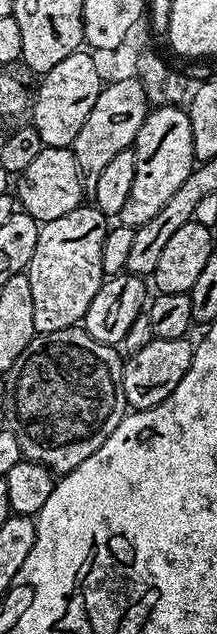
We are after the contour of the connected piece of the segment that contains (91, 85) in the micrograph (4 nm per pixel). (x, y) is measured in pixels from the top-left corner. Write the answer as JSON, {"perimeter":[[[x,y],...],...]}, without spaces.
{"perimeter":[[[78,51],[67,55],[63,63],[55,63],[49,73],[40,78],[35,89],[35,100],[31,105],[31,124],[39,131],[42,146],[50,149],[67,149],[79,135],[95,99],[99,99],[103,82],[95,71],[95,59],[92,52]]]}

